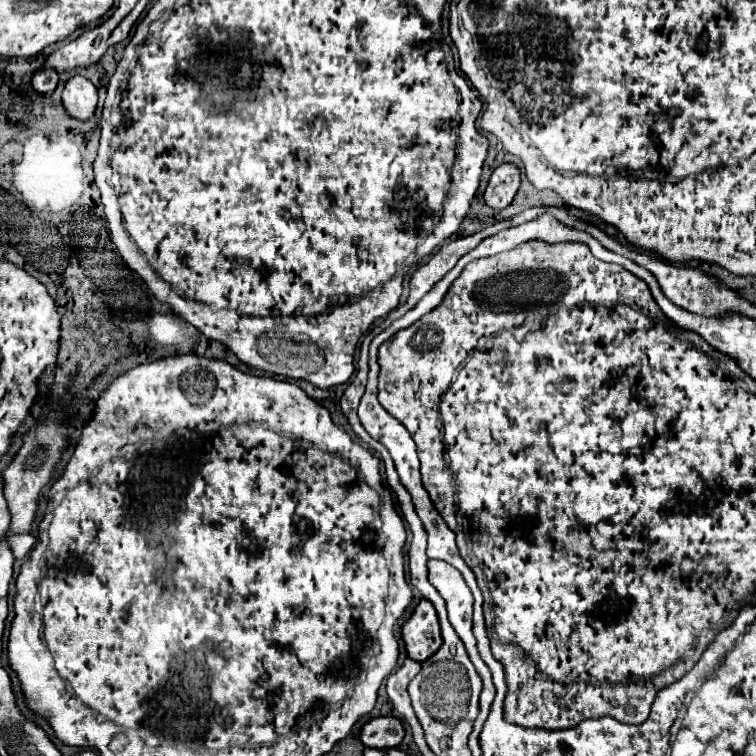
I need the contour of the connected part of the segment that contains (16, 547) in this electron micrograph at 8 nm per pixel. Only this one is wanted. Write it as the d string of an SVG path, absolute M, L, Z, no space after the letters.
M14 534L10 540L10 550L14 558L24 558L36 544L36 538L32 534Z

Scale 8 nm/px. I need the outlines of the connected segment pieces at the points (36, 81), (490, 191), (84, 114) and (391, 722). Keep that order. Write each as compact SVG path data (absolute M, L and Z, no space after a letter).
M42 68L42 70L38 70L38 72L34 74L32 86L34 86L34 90L36 90L40 96L50 96L50 94L56 90L56 86L58 86L58 74L52 72L52 70Z
M502 164L492 172L492 176L488 180L488 186L484 192L484 202L492 210L500 212L512 204L512 198L514 198L518 186L520 186L518 168L514 164Z
M74 76L66 82L62 92L62 106L72 118L88 122L96 112L96 102L98 102L98 90L90 80Z
M374 718L364 724L360 740L366 748L398 748L404 738L404 726L398 718Z

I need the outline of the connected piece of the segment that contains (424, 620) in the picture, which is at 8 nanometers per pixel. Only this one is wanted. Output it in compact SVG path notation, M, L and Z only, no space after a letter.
M420 600L410 620L402 626L402 638L408 658L416 662L428 660L442 646L438 616L428 600Z

